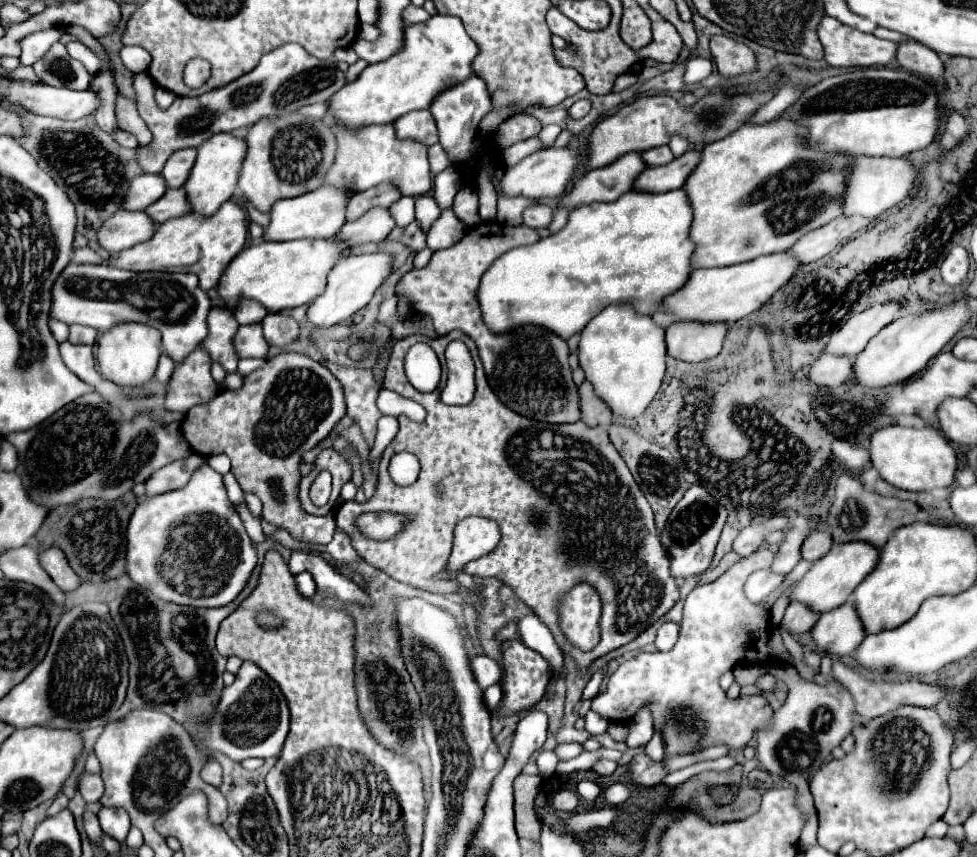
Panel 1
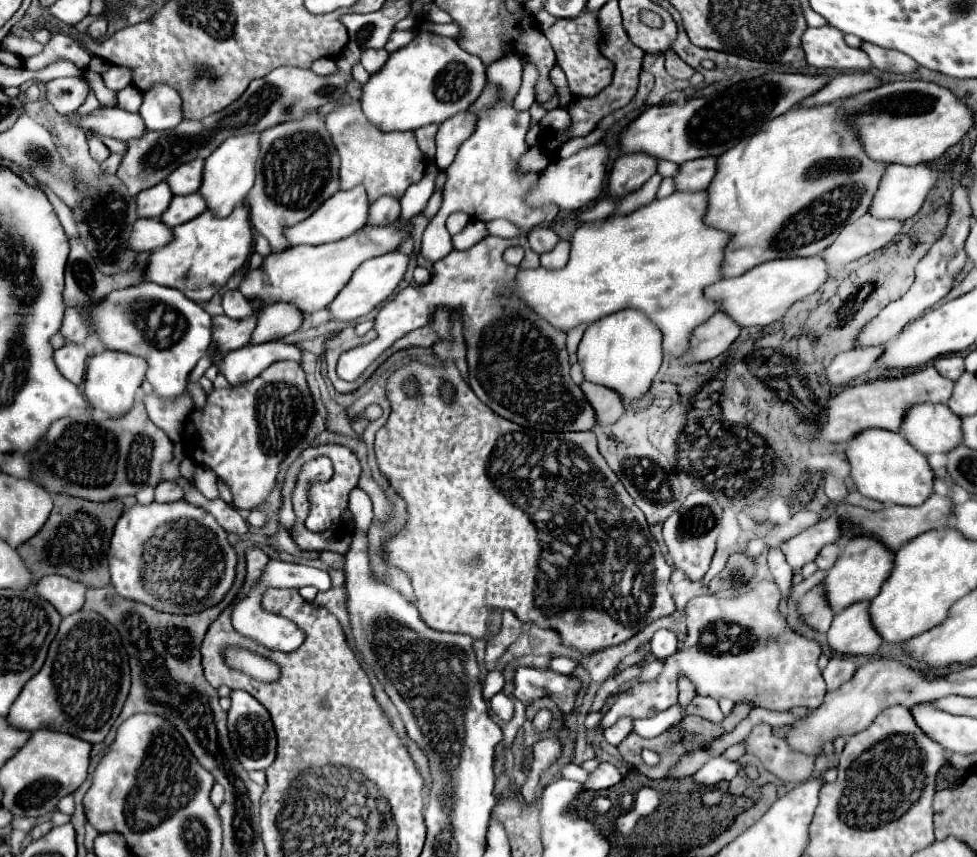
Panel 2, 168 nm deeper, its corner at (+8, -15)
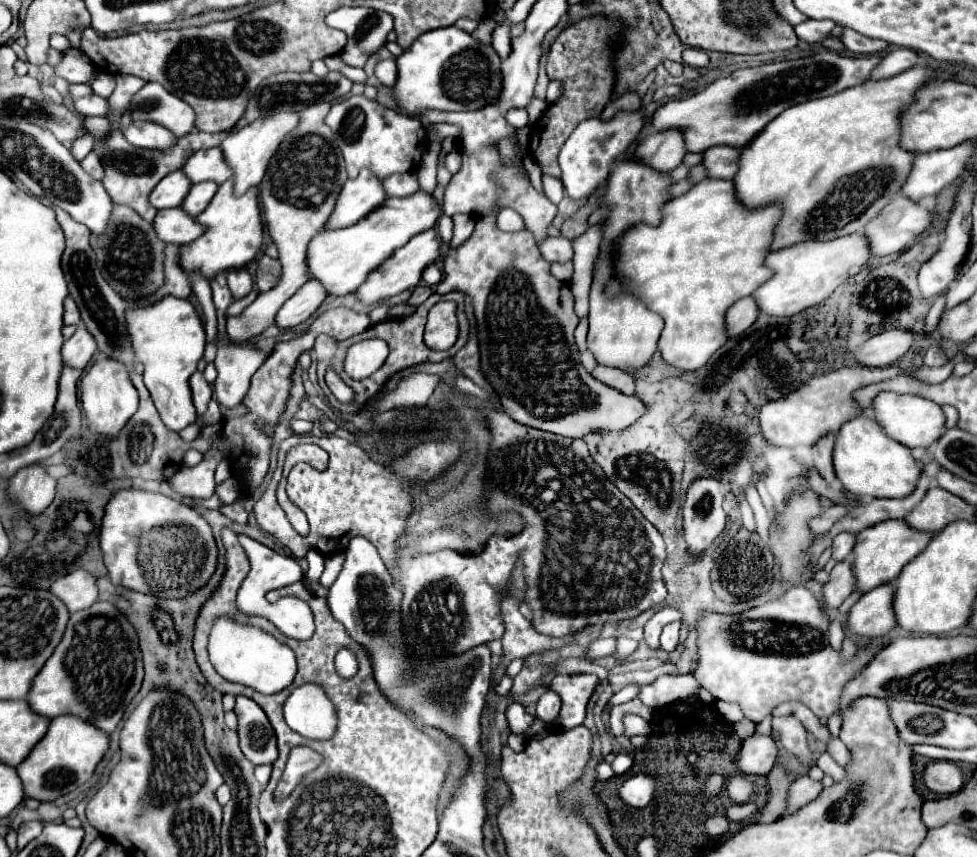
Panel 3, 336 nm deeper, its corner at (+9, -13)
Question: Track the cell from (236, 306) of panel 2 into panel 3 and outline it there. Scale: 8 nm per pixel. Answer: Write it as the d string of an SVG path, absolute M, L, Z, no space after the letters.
M246 269L228 271L226 277L228 277L228 287L236 299L240 299L252 291L252 277Z

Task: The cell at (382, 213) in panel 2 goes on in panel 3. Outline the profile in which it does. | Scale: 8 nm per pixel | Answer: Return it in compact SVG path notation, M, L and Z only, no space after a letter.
M396 173L392 177L386 177L384 187L388 197L408 197L420 189L416 173Z

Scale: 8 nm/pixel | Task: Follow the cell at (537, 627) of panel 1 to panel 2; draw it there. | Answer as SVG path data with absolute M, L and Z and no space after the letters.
M555 657L555 659L551 659L549 661L549 665L547 665L551 671L555 671L555 673L561 673L561 675L571 675L571 671L577 667L577 663L573 661L573 659L569 659L569 657Z

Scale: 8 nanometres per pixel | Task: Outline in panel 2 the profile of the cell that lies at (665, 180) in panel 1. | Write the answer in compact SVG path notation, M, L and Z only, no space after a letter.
M703 157L679 165L675 181L675 191L705 191L715 175L715 157Z

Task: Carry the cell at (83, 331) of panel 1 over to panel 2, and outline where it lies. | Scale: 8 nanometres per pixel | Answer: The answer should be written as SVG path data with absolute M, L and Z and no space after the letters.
M69 307L65 311L65 319L63 319L63 325L61 325L59 333L65 337L67 343L85 343L87 329L81 321L81 315L73 307Z

